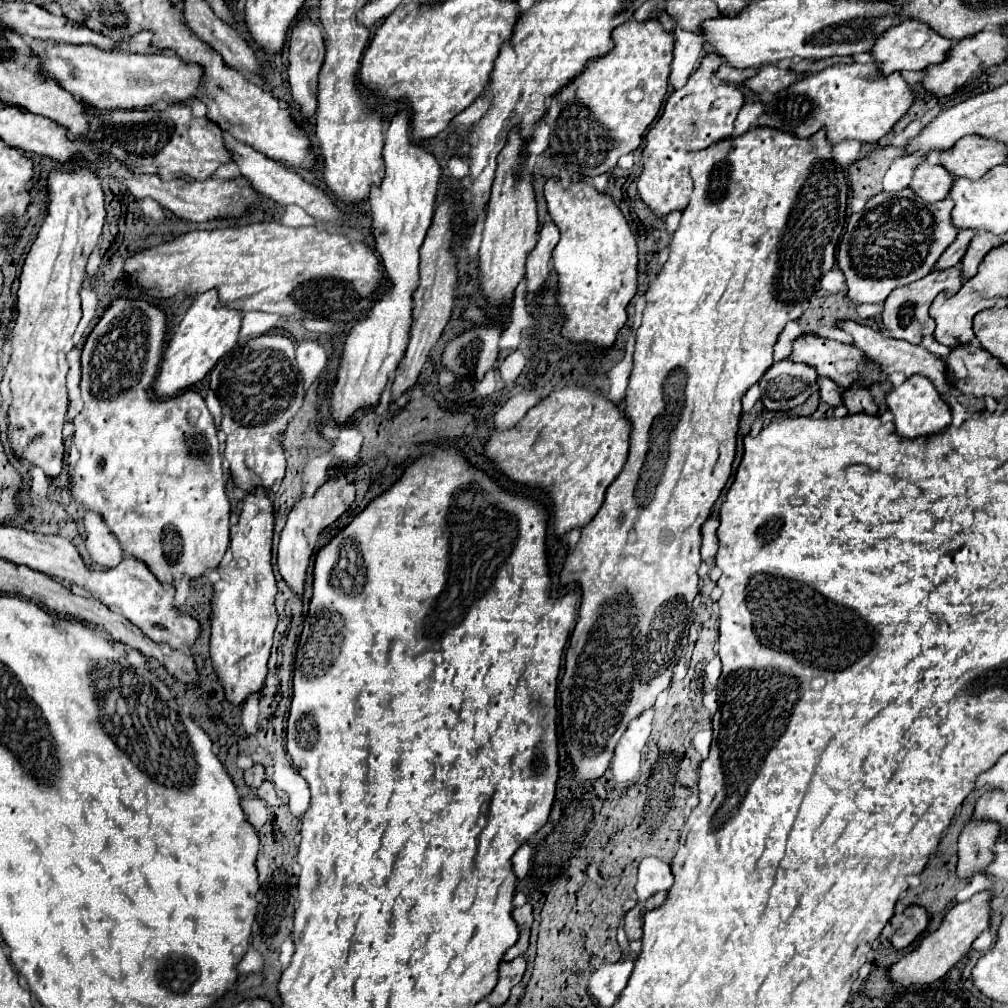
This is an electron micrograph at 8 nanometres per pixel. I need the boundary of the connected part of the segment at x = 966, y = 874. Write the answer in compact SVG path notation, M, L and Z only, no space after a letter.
M972 819L964 827L958 837L958 879L968 881L978 873L986 875L988 865L994 861L994 845L998 835L1000 827L992 821L982 821L976 825L976 819Z

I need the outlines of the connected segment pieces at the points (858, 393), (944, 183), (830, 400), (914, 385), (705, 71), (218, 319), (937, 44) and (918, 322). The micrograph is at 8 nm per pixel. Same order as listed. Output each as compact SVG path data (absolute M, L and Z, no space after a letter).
M852 387L852 395L844 395L844 405L850 413L878 413L878 405L872 401L868 387Z
M922 163L914 171L914 179L912 179L910 187L924 201L936 203L936 201L942 201L944 197L948 197L948 189L952 189L954 179L956 177L952 177L952 173L948 173L948 169L942 169L942 165Z
M822 379L820 389L822 389L822 401L826 401L828 405L836 407L836 405L840 405L840 403L842 403L842 399L840 399L842 389L840 389L832 379Z
M920 375L906 379L900 387L894 387L890 393L886 393L886 405L894 415L896 433L906 439L938 433L944 427L948 427L952 421L950 407L944 403L944 399L940 397L940 393L932 385L932 381L928 381L928 377L920 377Z
M708 53L702 59L700 67L690 75L686 85L672 91L664 103L662 115L646 135L642 153L644 171L638 177L638 193L658 217L668 215L674 209L684 209L688 205L690 179L684 167L684 153L706 149L708 145L730 137L734 131L734 119L744 105L744 93L736 85L716 79L720 65L724 65L724 57Z
M216 289L196 295L184 319L174 329L174 335L168 341L168 349L164 351L164 359L160 363L160 371L154 381L156 395L172 397L184 391L186 387L192 387L198 381L202 381L204 375L212 371L212 367L218 363L218 359L236 347L240 323L242 323L242 313L238 309L218 307Z
M906 19L900 25L888 29L888 33L880 35L876 45L872 47L874 59L880 63L880 71L884 75L890 75L894 71L920 71L926 69L928 65L942 63L952 49L952 41L946 37L940 37L930 25L924 25L924 21L918 19Z
M954 265L952 269L938 269L928 273L926 277L918 279L916 283L908 283L904 287L896 287L888 299L884 301L884 313L882 313L882 321L884 327L888 331L892 331L894 339L904 339L912 345L918 345L922 341L924 335L932 335L934 333L934 319L930 317L930 305L936 299L936 295L940 291L946 291L950 295L954 295L964 283L964 275L960 273L960 265Z

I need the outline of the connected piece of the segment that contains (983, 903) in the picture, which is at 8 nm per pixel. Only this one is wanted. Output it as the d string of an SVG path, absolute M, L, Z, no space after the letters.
M980 891L980 893L972 895L968 901L964 901L964 903L956 903L946 913L942 925L932 935L926 935L914 951L904 955L898 963L894 963L890 967L892 981L898 983L898 985L912 985L912 983L926 985L926 983L932 983L932 981L944 977L964 957L964 953L970 949L972 941L982 931L988 929L990 915L992 915L990 901L992 901L992 893L990 891Z

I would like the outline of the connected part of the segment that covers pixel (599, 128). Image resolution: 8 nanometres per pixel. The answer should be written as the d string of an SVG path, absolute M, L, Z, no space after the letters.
M658 19L646 21L626 21L616 27L612 33L614 49L604 57L596 57L596 61L588 61L582 73L578 73L564 89L554 93L546 123L550 127L550 147L552 155L558 155L570 175L600 175L612 171L620 155L626 155L640 147L644 133L650 123L656 119L660 105L668 91L668 75L672 65L672 47L674 37L672 31L666 31Z

